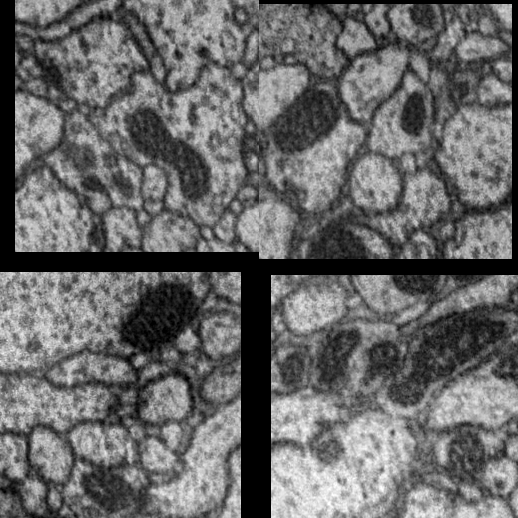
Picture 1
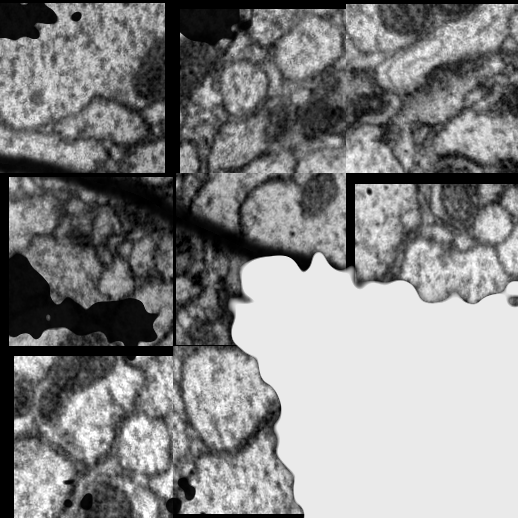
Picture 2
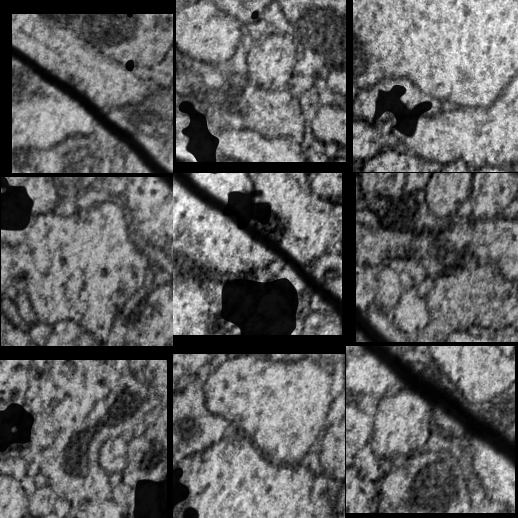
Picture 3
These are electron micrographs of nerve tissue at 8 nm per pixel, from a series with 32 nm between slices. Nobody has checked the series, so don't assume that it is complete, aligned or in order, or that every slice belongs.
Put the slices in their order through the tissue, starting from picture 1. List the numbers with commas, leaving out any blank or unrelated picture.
1, 2, 3

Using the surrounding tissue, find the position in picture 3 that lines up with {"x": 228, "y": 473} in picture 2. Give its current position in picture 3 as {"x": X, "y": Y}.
{"x": 280, "y": 486}

